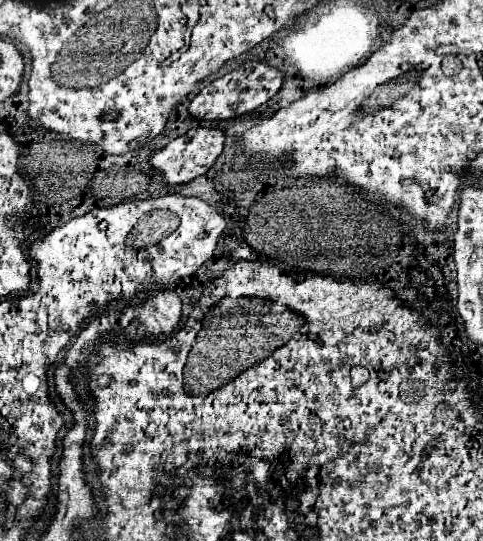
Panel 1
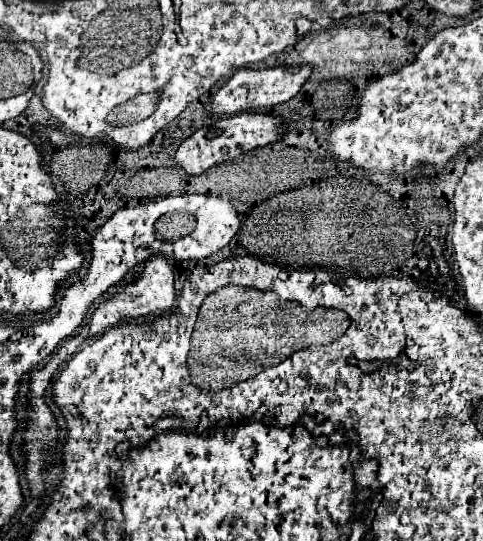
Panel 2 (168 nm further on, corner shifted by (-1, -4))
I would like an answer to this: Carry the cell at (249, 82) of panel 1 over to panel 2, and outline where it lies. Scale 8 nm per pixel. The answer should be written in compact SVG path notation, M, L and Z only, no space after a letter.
M298 65L298 67L270 67L270 69L248 69L238 71L234 77L214 95L214 99L208 103L208 107L214 113L242 113L242 111L264 111L272 109L276 105L282 105L298 95L302 85L310 79L312 67L310 65Z

